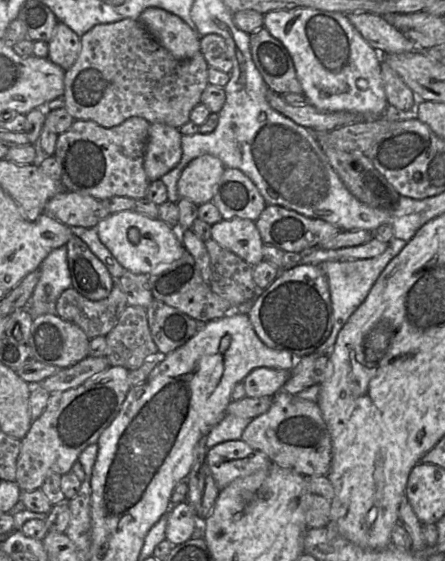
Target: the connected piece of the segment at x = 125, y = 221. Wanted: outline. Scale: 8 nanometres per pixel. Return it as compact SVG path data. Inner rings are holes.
M126 210L110 214L102 219L96 226L100 241L116 258L119 264L134 274L151 274L163 266L168 266L178 260L185 248L180 240L178 231L160 219L149 218L134 210ZM130 228L137 228L140 232L138 243L128 239Z

